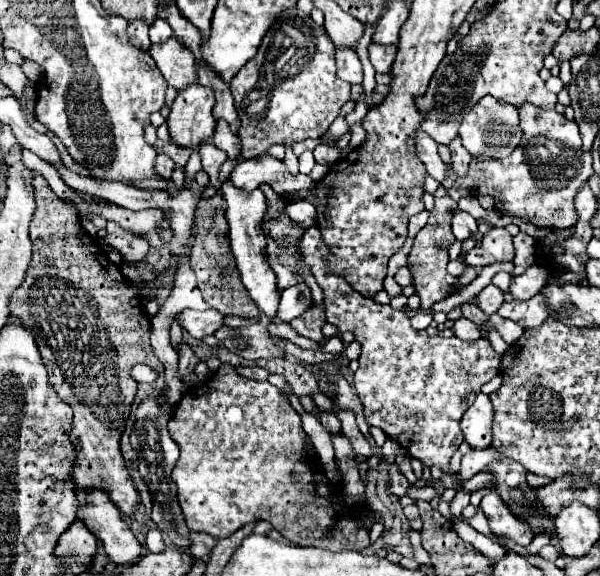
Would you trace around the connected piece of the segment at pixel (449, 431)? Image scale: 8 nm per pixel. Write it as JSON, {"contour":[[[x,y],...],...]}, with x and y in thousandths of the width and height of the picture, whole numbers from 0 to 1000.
{"contour":[[[518,391],[508,401],[498,429],[542,509],[545,557],[555,561],[565,578],[585,575],[592,592],[602,595],[598,641],[592,644],[588,672],[605,700],[612,734],[635,741],[705,807],[732,807],[745,818],[748,797],[772,769],[765,731],[802,682],[802,668],[832,648],[832,616],[812,589],[778,595],[762,585],[715,585],[712,575],[692,575],[675,536],[628,530],[622,519],[595,509],[575,481],[548,470],[552,436],[528,391]]]}

